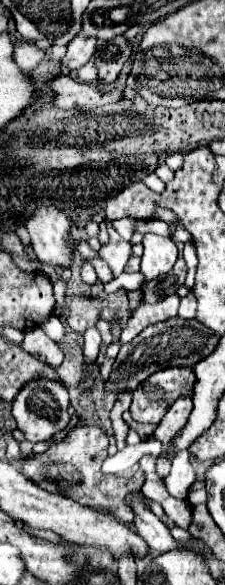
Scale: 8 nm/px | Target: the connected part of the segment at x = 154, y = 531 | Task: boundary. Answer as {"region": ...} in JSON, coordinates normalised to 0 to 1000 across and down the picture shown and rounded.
{"region":[[[627,838],[582,841],[582,848],[591,848],[582,872],[600,879],[600,892],[591,892],[600,906],[627,920],[644,920],[644,926],[662,926],[662,937],[698,944],[742,944],[742,940],[787,937],[778,923],[751,913],[751,903],[653,865],[653,848]]]}

